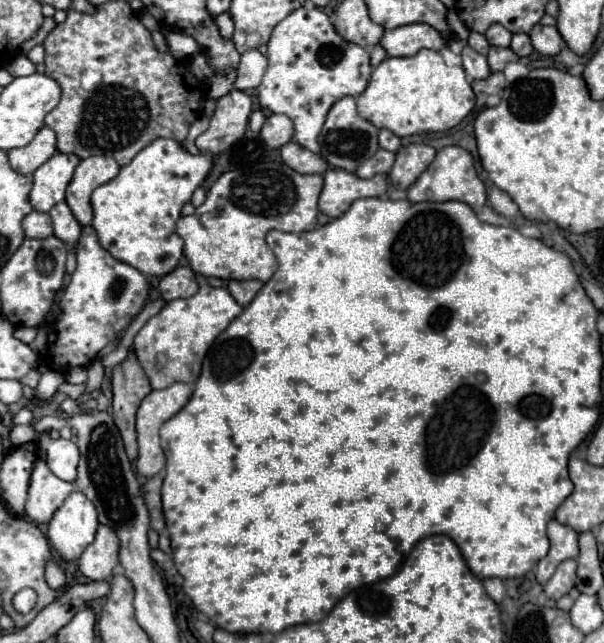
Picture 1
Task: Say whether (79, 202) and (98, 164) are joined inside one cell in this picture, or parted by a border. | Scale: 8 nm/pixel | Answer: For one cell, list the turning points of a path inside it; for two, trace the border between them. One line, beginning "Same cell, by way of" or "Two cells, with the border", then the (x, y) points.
Same cell, by way of (86, 184)

